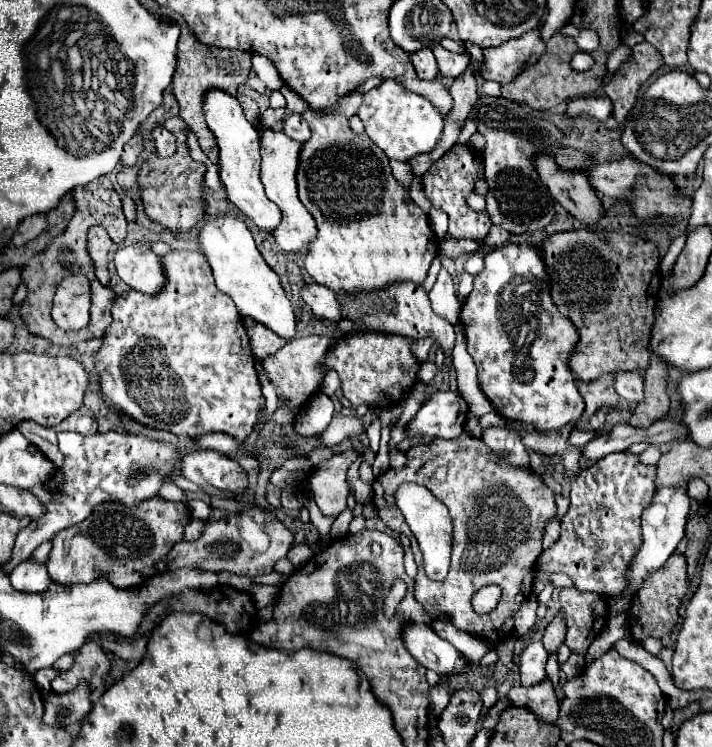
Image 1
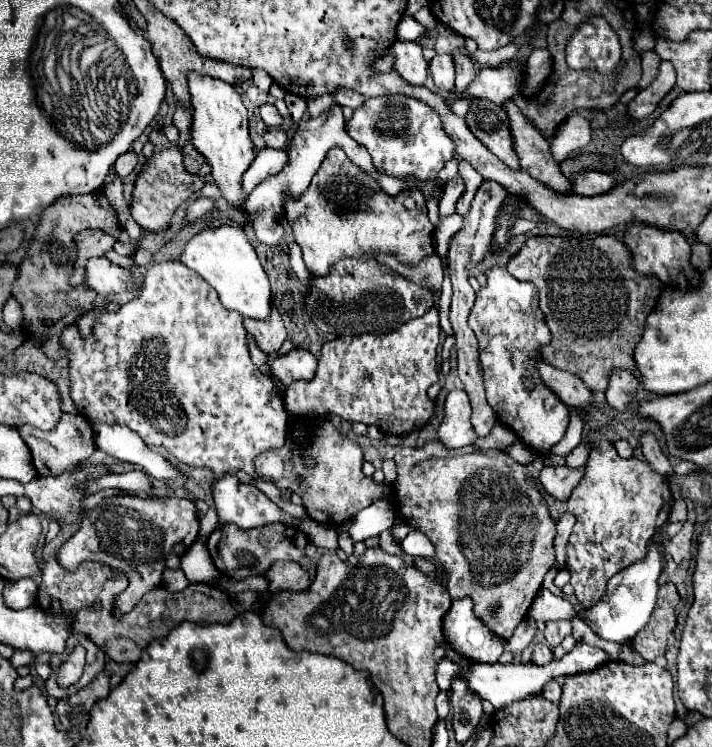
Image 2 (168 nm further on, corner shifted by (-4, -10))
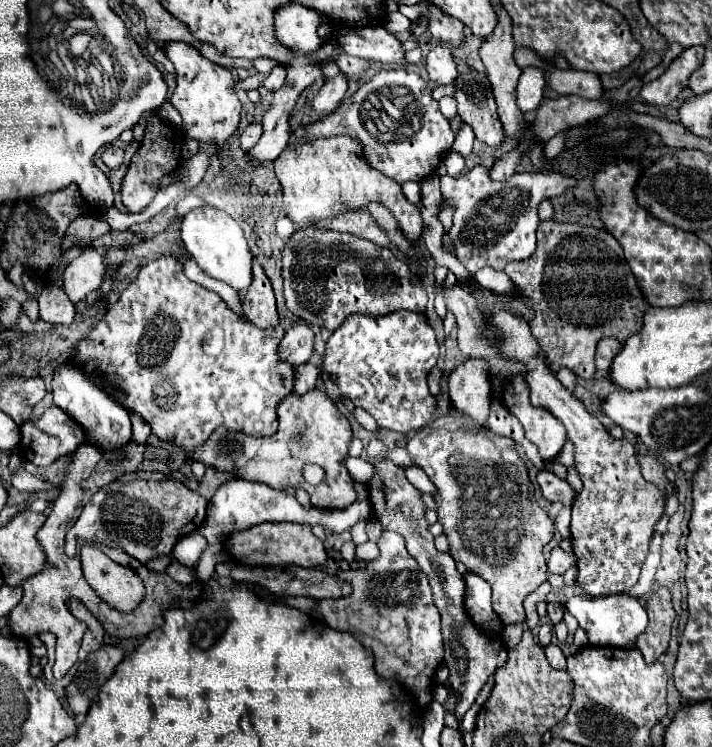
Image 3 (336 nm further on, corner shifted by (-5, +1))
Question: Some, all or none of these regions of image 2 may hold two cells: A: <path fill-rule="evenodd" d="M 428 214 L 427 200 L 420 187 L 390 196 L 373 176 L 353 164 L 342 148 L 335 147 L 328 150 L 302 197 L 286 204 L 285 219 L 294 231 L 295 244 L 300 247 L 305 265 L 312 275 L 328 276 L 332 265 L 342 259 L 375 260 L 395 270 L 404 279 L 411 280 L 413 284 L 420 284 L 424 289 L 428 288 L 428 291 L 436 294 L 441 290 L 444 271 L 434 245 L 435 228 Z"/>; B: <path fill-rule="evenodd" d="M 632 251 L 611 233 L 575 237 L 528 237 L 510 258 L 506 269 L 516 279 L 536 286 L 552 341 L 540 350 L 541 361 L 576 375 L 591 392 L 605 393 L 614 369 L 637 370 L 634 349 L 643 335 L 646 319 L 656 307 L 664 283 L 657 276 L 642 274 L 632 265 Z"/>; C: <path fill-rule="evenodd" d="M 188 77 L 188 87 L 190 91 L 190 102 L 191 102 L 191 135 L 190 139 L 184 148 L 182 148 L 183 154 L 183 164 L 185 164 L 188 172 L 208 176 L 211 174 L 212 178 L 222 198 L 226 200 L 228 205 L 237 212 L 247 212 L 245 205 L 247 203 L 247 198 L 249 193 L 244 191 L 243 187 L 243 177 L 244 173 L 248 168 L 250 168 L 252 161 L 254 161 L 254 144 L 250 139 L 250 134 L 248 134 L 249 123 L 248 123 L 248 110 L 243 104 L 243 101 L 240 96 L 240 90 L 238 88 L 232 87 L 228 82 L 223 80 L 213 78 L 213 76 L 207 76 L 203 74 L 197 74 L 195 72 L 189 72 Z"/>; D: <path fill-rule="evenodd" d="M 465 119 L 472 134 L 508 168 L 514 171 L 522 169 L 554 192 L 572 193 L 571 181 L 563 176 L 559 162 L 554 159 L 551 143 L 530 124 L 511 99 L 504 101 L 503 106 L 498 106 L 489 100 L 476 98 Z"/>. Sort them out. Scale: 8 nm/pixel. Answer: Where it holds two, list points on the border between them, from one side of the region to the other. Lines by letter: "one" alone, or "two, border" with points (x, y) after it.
A: two, border (435, 253), (426, 255), (416, 264), (400, 263), (389, 254), (381, 254), (377, 260)
B: one
C: two, border (191, 134), (193, 145), (207, 162), (211, 173)
D: two, border (503, 106), (508, 116), (508, 129), (521, 168)

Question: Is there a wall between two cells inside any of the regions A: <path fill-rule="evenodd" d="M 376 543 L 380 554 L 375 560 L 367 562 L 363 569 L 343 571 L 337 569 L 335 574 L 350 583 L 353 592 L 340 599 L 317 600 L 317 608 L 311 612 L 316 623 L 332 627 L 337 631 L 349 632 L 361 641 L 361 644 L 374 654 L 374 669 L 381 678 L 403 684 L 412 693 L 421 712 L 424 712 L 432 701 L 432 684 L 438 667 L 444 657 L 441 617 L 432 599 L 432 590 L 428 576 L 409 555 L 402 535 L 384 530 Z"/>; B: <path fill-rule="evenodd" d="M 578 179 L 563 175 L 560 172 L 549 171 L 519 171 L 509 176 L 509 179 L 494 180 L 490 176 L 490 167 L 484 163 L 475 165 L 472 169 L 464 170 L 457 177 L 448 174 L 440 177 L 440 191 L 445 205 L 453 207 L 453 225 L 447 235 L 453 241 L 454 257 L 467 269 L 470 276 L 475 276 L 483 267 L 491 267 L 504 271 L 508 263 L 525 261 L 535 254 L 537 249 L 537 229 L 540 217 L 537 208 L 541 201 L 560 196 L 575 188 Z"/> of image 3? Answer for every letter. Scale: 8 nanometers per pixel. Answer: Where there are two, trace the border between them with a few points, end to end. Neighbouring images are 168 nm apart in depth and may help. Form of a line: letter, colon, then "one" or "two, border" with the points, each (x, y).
A: one
B: one

